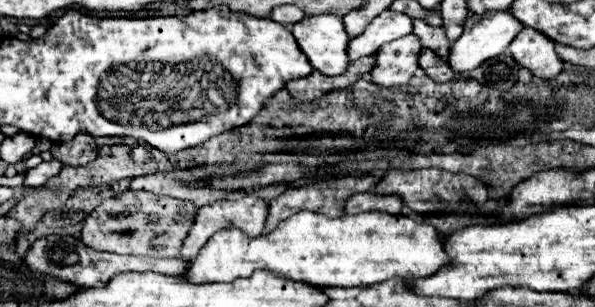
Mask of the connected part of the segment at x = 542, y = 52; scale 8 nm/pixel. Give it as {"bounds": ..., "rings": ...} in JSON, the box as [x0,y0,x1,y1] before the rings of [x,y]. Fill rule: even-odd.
{"bounds":[509,28,563,80],"rings":[[[523,28],[509,46],[509,54],[523,68],[529,68],[535,76],[551,80],[563,70],[563,60],[555,52],[555,44],[535,32],[535,28]]]}

